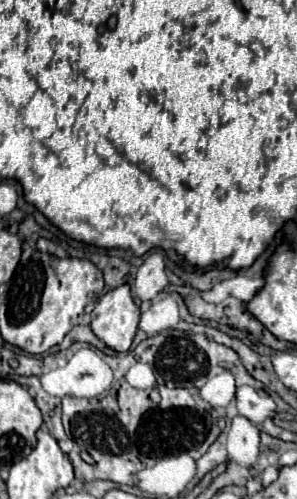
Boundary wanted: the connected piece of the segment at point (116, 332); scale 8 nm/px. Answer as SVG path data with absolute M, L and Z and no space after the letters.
M120 285L102 295L92 311L92 333L106 343L106 347L124 353L130 349L138 329L140 309L136 307L130 287Z

